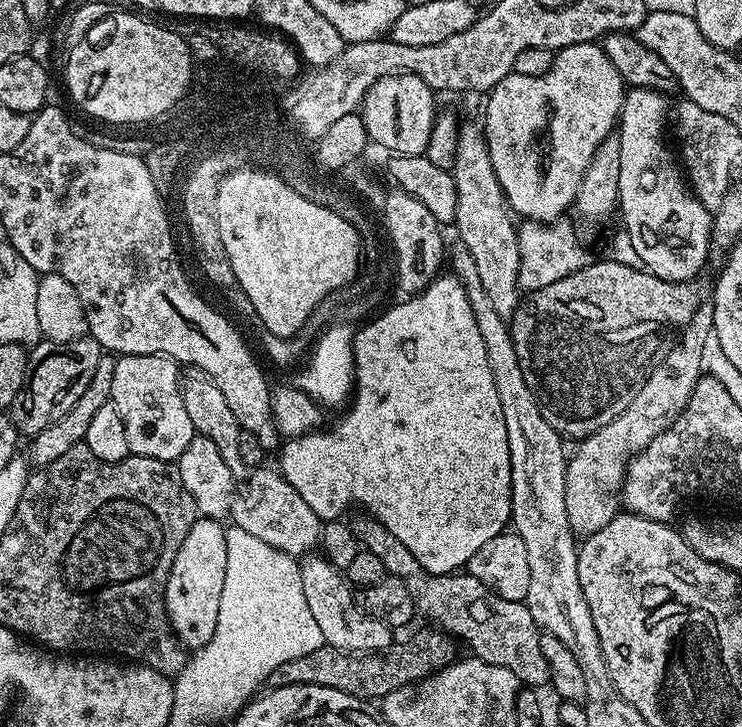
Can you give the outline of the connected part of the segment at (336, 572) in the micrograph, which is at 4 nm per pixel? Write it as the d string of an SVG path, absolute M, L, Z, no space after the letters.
M320 554L305 555L299 561L299 565L302 576L302 594L306 594L306 606L310 606L310 614L314 614L314 622L318 622L318 630L322 630L322 638L327 647L349 654L375 654L392 647L393 629L383 620L372 619L360 607L341 569L333 566Z

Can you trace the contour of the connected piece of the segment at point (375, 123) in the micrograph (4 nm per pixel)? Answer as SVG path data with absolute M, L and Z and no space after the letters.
M397 72L394 76L383 76L370 86L364 95L364 102L358 109L368 131L368 139L373 145L381 144L389 148L389 153L398 156L422 156L430 141L432 124L436 120L437 97L422 78L409 72Z

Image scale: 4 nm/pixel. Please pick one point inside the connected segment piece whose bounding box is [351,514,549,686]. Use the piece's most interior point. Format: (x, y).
(503, 632)

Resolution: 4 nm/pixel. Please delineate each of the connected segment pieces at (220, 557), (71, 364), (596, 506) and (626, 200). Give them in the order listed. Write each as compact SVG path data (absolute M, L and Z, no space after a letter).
M198 518L190 526L174 562L164 587L164 611L168 613L168 623L172 625L176 639L185 649L204 648L218 622L218 602L225 581L225 525L220 520Z
M90 335L78 338L80 350L78 359L68 358L68 350L60 350L60 344L41 342L31 349L28 357L28 379L24 391L18 393L12 404L10 415L16 423L17 432L25 437L37 436L43 428L52 425L53 420L60 420L82 398L82 390L90 386L92 376L102 355L102 349L96 339Z
M687 322L679 334L678 342L648 376L626 410L577 443L566 470L566 510L575 535L587 538L602 526L606 526L618 514L618 495L623 488L631 458L648 446L654 437L664 432L688 404L703 375L702 351L705 350L706 338L713 331L713 328L704 328L704 332L696 332L692 323Z
M628 88L627 91L624 93L624 105L620 107L620 119L618 121L618 135L621 140L621 170L619 171L619 179L618 179L618 190L620 191L619 194L619 203L618 203L618 216L621 216L622 219L622 226L627 230L630 234L631 241L634 244L634 249L637 250L638 252L638 257L642 260L644 263L645 269L647 271L651 272L652 274L656 275L660 279L664 280L670 280L670 281L692 281L694 279L697 279L701 275L703 268L704 268L704 263L709 263L710 260L710 233L712 230L712 221L713 217L710 215L708 216L708 212L704 207L706 207L705 201L699 200L698 197L696 196L695 192L692 191L691 187L686 183L685 177L682 175L682 168L681 165L678 163L677 157L674 155L672 157L672 152L670 149L668 149L668 144L666 141L664 141L664 119L667 118L669 119L670 116L670 104L668 108L668 100L669 97L665 95L665 93L655 89L655 88Z

